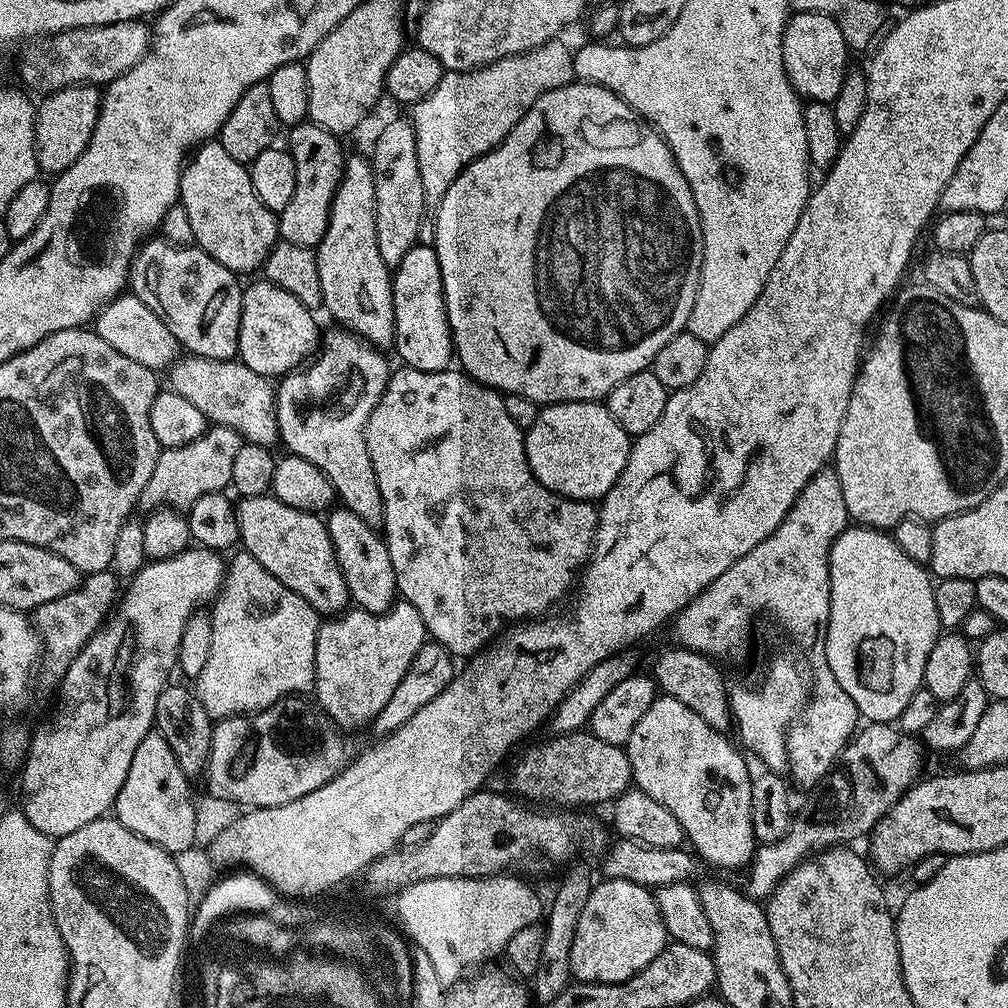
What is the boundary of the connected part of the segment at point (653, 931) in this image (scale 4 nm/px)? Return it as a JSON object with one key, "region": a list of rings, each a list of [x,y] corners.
{"region":[[[601,879],[593,887],[581,917],[578,918],[577,930],[574,932],[573,945],[570,946],[569,966],[571,975],[577,981],[586,983],[624,983],[631,976],[644,970],[646,966],[663,952],[670,937],[662,922],[662,914],[658,910],[658,902],[653,889],[644,888],[629,880]]]}

